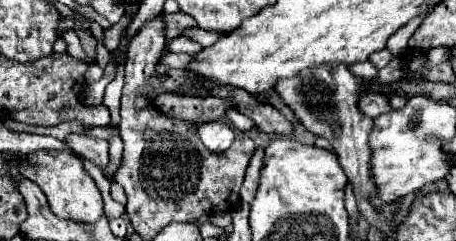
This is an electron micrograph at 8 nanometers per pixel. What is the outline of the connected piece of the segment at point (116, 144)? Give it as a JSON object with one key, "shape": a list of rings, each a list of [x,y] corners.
{"shape":[[[119,136],[109,138],[109,154],[113,156],[113,170],[121,164],[121,152],[123,152],[123,142]]]}

